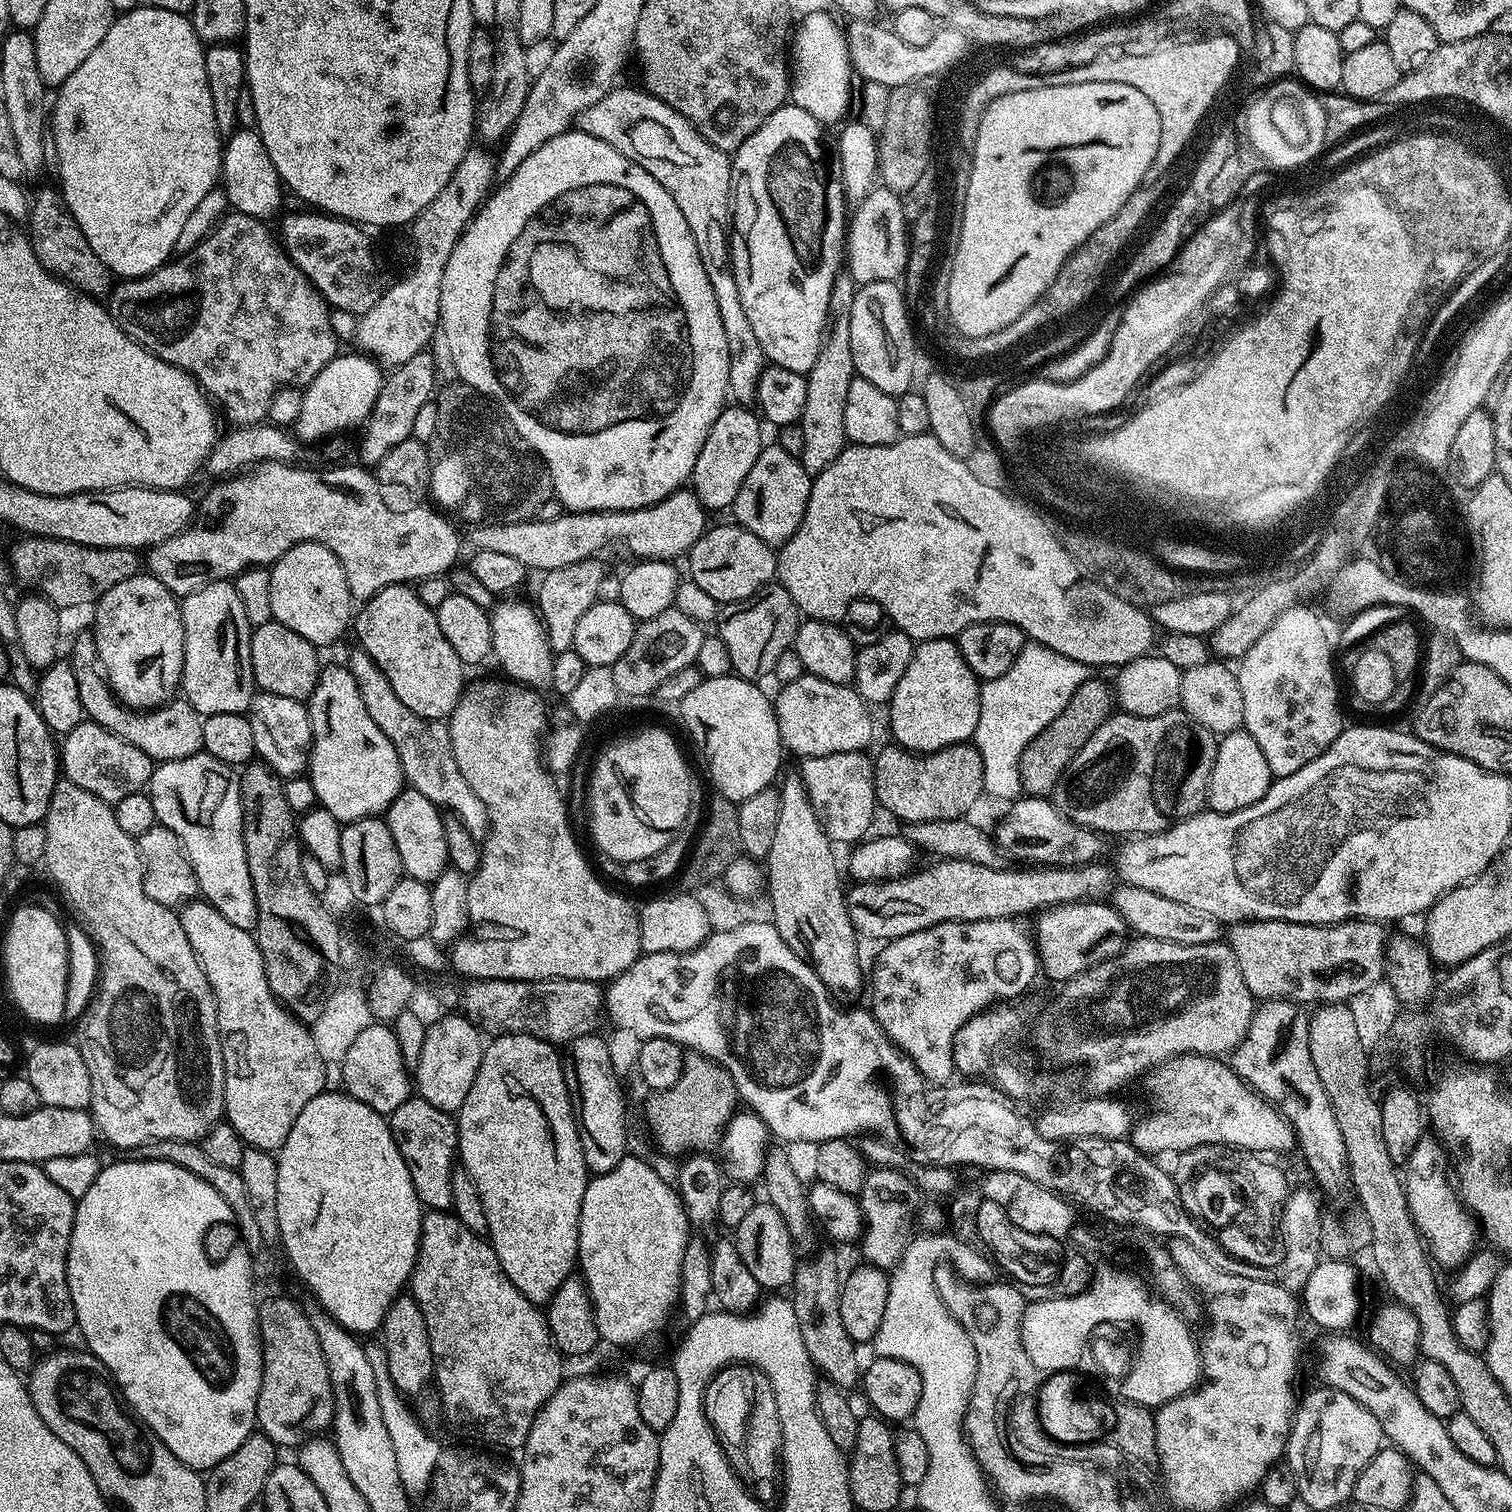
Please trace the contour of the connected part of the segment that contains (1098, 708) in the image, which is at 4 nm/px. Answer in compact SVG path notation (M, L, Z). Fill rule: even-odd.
M1090 678L1074 690L1074 698L1066 702L1062 714L1050 722L1041 730L1033 740L1028 743L1026 750L1022 750L1020 759L1020 786L1027 795L1048 798L1055 793L1056 784L1062 778L1062 774L1070 766L1070 762L1090 742L1090 734L1098 730L1107 722L1108 717L1114 712L1114 692L1111 687L1108 688L1102 681L1096 678Z

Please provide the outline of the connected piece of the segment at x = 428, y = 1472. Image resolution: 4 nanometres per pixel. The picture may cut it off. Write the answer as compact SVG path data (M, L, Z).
M382 1352L370 1354L371 1366L374 1370L375 1389L378 1393L378 1406L382 1413L382 1422L389 1431L390 1440L394 1445L394 1454L398 1463L398 1474L402 1480L403 1488L406 1490L409 1499L418 1500L418 1497L425 1497L431 1489L433 1471L436 1468L438 1454L442 1447L430 1436L422 1425L421 1419L410 1410L403 1393L399 1391L392 1376L390 1376L388 1364Z

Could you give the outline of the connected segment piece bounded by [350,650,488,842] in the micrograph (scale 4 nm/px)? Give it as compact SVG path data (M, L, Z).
M356 650L350 661L352 676L358 686L358 694L362 694L362 702L370 718L374 718L378 730L390 738L394 750L400 759L400 765L404 771L405 781L418 794L426 794L430 802L434 802L437 808L458 814L462 822L466 822L466 828L476 841L483 841L488 834L488 811L482 806L482 798L470 790L466 778L462 778L462 770L458 770L458 762L454 762L454 750L450 746L450 734L448 726L442 720L427 720L414 710L410 710L394 694L390 682L386 682L386 674L378 670L378 666L363 650Z

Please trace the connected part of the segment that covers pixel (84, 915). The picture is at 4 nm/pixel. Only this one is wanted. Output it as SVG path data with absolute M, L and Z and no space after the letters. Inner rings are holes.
M65 778L57 779L56 789L50 798L48 812L42 821L46 830L46 854L42 861L43 867L48 867L54 883L60 887L59 895L77 912L83 927L91 941L98 949L99 975L98 987L95 989L94 999L88 1005L87 1011L75 1025L76 1037L74 1043L80 1049L82 1058L86 1062L86 1070L90 1070L92 1079L92 1103L90 1115L96 1131L105 1136L116 1148L141 1148L154 1140L194 1140L203 1141L208 1132L224 1116L224 1055L220 1049L220 1028L216 1025L216 999L212 993L210 982L202 970L200 960L190 946L190 938L186 938L186 930L182 930L179 915L173 909L154 902L144 892L144 864L140 861L140 850L137 841L126 830L118 827L118 818L112 813L113 805L105 800L99 800L90 790L82 790L82 786L74 786Z

